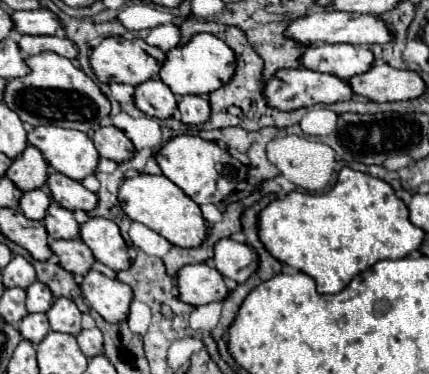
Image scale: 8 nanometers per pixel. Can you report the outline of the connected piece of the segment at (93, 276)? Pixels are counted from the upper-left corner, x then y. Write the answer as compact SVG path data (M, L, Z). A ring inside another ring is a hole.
M90 271L80 285L86 301L92 309L96 309L108 323L122 323L128 319L130 303L134 299L132 289L118 281L110 279L98 271Z

